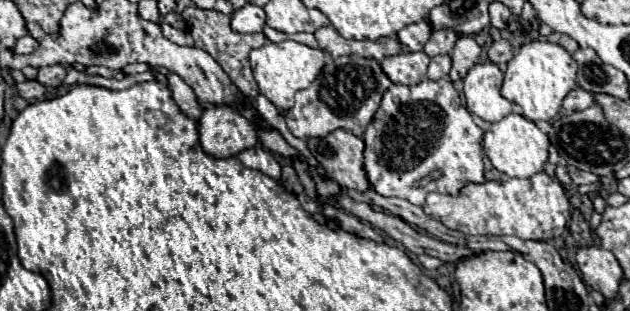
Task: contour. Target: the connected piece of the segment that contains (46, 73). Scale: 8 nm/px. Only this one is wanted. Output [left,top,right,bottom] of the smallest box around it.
[36,65,66,87]

